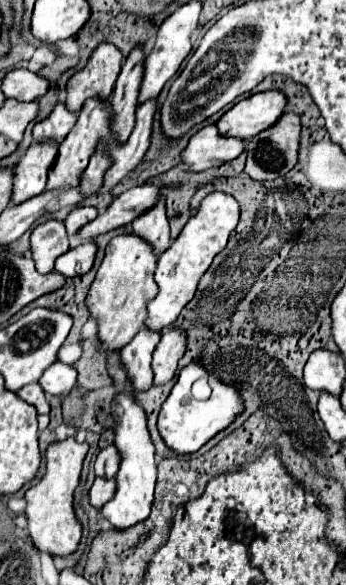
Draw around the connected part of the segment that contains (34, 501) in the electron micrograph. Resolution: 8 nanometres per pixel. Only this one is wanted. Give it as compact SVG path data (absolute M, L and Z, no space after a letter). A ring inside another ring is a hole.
M74 436L64 442L56 442L46 450L46 474L44 478L26 490L26 518L32 544L50 556L70 556L78 550L82 538L82 524L74 514L74 490L80 482L82 462L86 458L88 444L78 444Z

